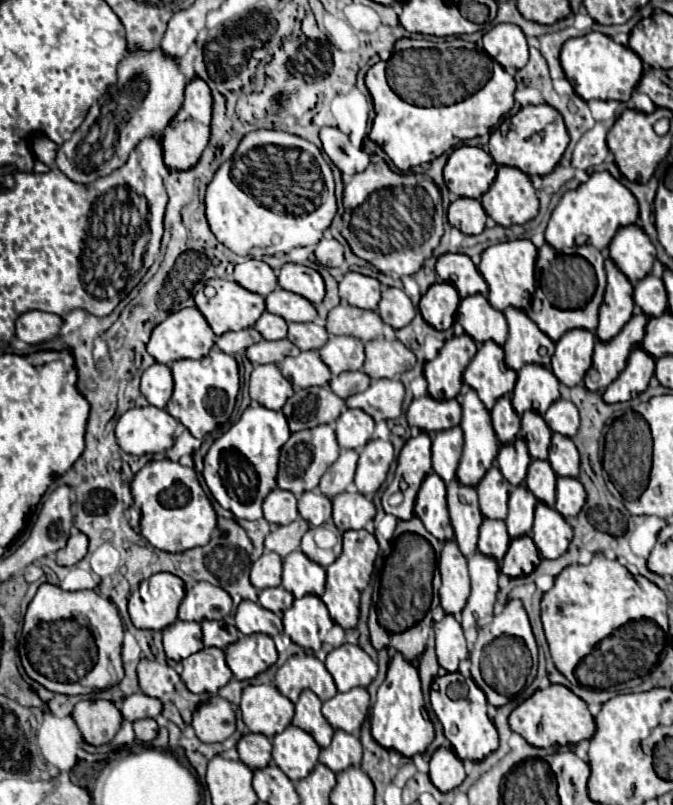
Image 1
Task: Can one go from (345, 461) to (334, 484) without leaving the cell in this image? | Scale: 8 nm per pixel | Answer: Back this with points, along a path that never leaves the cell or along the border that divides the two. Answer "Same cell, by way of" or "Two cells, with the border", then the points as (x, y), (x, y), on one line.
Same cell, by way of (347, 476)

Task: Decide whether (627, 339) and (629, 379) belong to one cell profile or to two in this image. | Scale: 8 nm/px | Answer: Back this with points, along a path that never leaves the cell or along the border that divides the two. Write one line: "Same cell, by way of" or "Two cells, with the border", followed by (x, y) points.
Two cells, with the border (602, 392), (620, 376), (620, 372), (623, 372), (624, 368), (626, 368), (630, 354), (632, 354), (634, 348), (639, 347)

